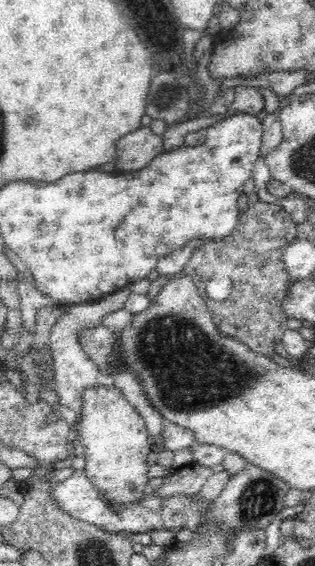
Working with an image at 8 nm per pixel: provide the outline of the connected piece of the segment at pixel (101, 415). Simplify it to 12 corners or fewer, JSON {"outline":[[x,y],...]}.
{"outline":[[113,383],[82,390],[77,444],[109,498],[143,493],[146,423]]}

